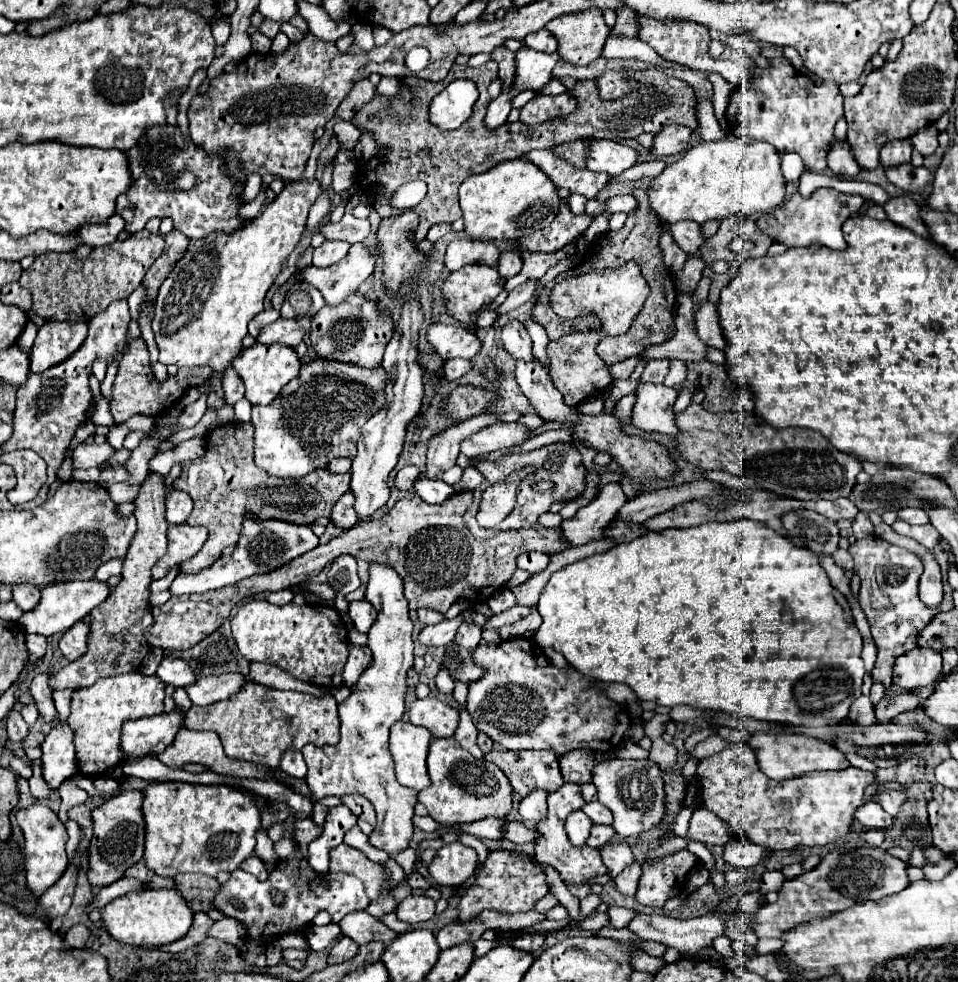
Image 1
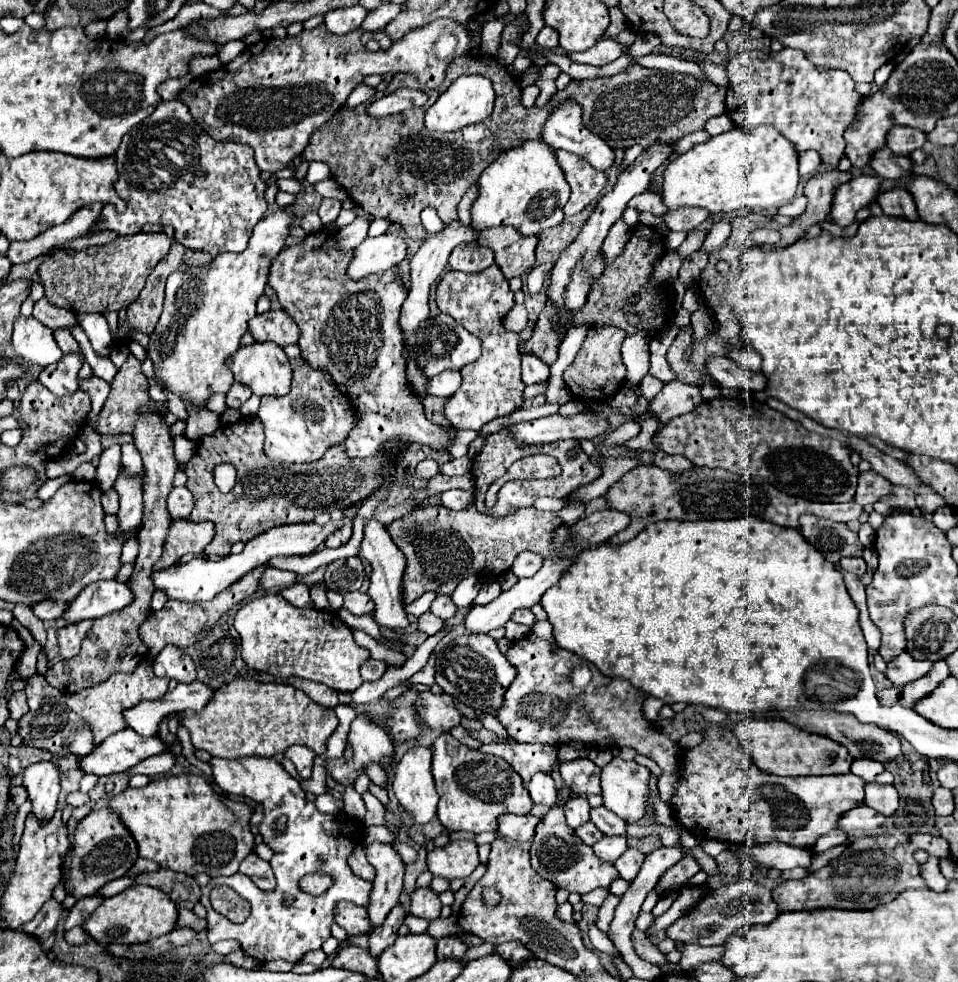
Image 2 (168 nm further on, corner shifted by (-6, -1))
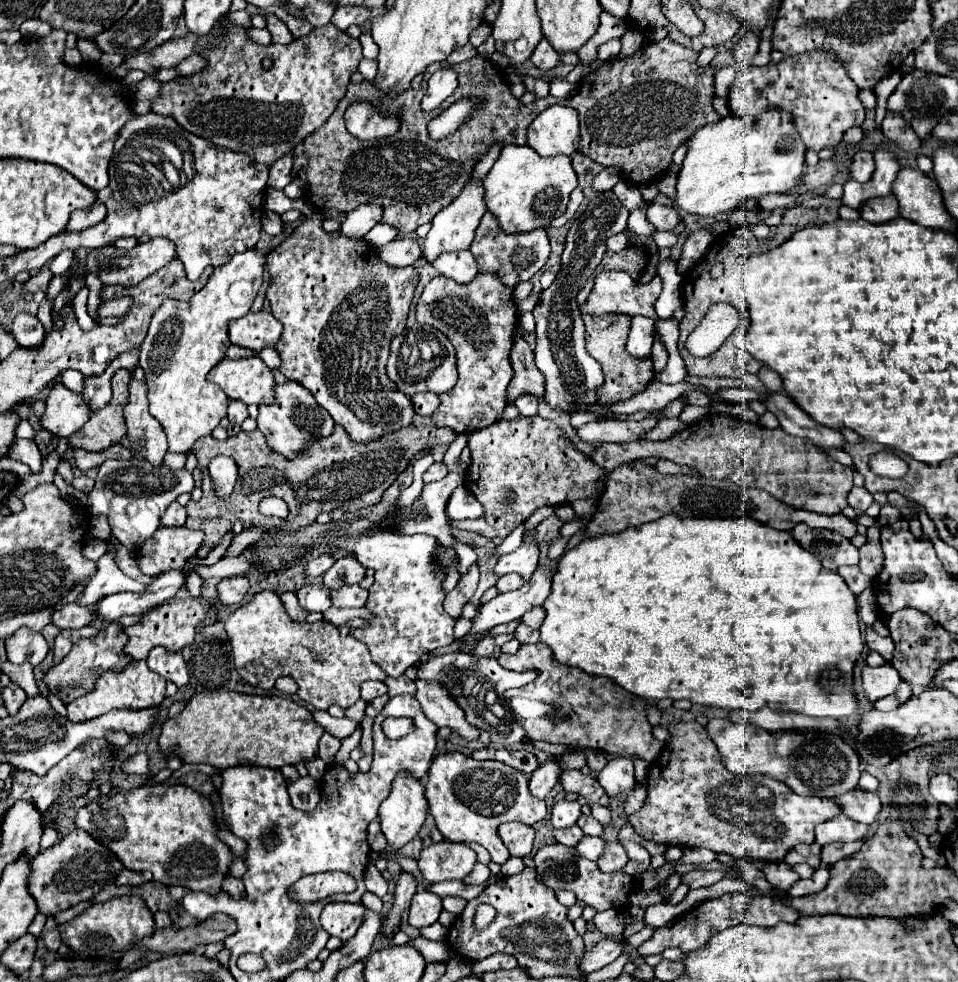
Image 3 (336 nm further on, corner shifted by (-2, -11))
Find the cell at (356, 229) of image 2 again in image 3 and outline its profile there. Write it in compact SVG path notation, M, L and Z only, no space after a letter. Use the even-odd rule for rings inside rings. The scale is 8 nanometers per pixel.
M360 204L346 214L344 228L340 230L350 238L364 238L382 220L382 212L384 210L378 204Z

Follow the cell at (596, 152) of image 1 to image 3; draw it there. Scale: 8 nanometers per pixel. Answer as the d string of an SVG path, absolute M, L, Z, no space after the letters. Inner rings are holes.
M550 106L528 128L528 146L540 156L578 152L578 114L568 106Z

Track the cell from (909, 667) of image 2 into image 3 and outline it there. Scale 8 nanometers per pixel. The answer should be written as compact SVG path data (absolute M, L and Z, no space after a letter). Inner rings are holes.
M884 664L880 668L862 668L862 688L864 696L874 704L878 698L884 698L896 690L896 686L902 682L900 674L890 666Z

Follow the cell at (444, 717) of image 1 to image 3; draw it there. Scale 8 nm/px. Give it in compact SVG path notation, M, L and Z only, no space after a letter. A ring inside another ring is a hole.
M416 680L416 700L420 702L424 714L436 724L436 726L446 726L452 732L456 732L462 740L474 742L480 736L480 730L474 728L472 724L466 722L464 710L458 708L458 704L440 688L440 684L432 680Z

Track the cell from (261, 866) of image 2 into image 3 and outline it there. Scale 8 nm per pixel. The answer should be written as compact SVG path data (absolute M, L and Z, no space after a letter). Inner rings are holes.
M226 876L226 878L224 878L224 884L222 884L222 890L228 892L230 896L234 896L234 898L242 898L242 896L244 896L244 884L242 884L240 878Z

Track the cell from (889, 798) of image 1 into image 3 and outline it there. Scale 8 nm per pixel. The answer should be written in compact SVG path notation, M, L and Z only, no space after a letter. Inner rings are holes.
M860 788L834 798L834 802L842 808L842 812L846 816L850 816L852 820L862 822L862 824L874 824L876 816L882 810L880 798L874 792L866 792Z

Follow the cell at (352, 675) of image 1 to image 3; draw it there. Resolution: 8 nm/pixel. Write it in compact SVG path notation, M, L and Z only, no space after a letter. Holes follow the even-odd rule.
M364 682L362 686L360 686L360 698L364 700L364 702L370 702L370 700L374 700L376 696L382 696L382 694L386 694L386 684L384 682Z

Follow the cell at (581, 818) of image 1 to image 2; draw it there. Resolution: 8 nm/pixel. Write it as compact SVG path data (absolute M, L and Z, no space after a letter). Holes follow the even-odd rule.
M582 796L568 800L566 806L564 806L564 812L566 812L566 822L572 830L590 822L590 806Z

